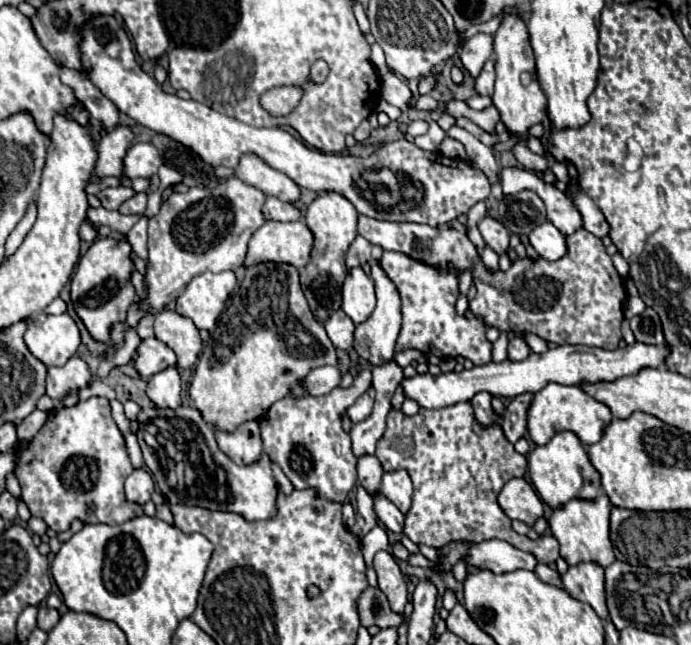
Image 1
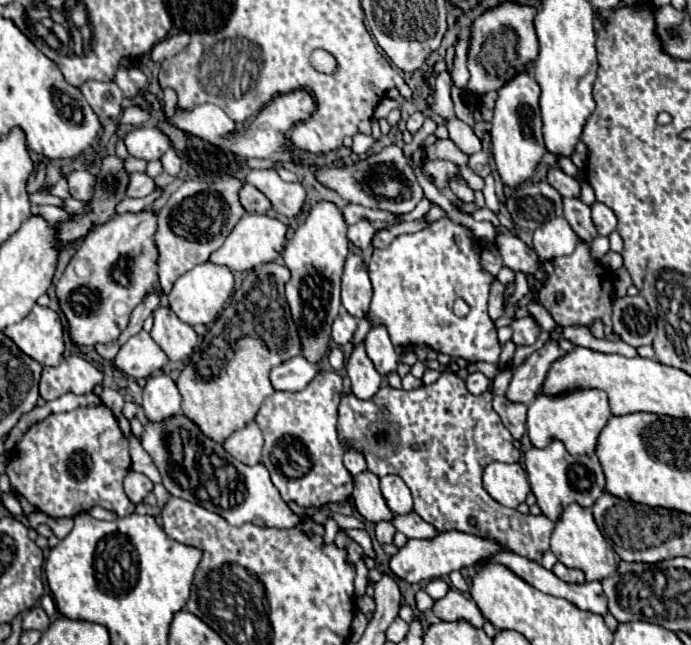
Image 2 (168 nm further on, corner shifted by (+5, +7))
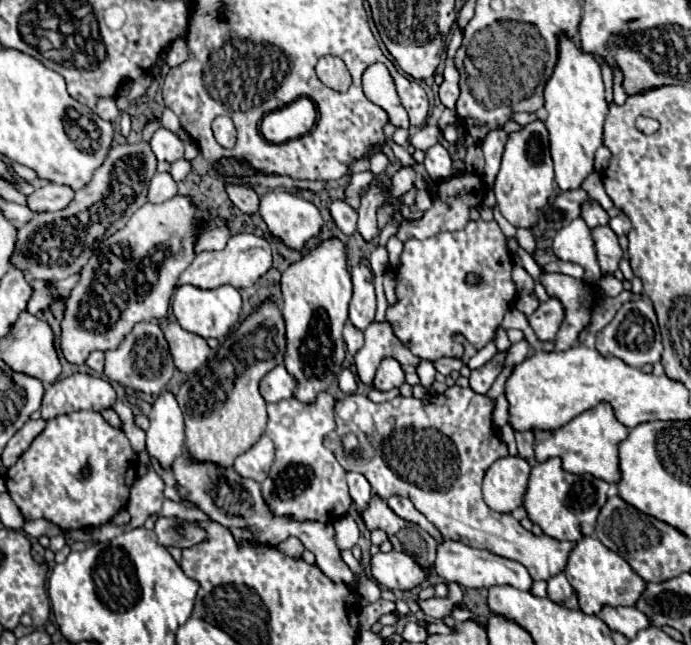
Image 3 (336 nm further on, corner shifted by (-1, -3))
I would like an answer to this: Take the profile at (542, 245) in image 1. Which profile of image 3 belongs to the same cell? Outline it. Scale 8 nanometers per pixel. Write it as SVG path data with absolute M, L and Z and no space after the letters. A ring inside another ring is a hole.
M581 216L557 232L557 236L553 238L553 250L559 260L579 264L585 270L585 282L599 284L601 270L597 262L595 242L589 226Z

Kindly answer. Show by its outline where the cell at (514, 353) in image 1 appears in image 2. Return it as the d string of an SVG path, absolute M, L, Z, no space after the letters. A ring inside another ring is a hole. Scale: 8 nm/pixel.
M533 316L515 320L511 324L511 328L513 328L513 338L511 340L513 340L515 346L531 346L531 344L535 344L535 340L539 336L539 326L535 324Z

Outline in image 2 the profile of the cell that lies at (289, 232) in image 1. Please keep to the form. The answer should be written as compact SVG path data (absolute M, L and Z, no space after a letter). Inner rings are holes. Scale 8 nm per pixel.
M245 214L233 232L227 236L225 244L211 254L211 262L223 264L229 270L251 270L255 266L261 266L265 262L273 262L281 256L287 244L287 224L283 224L279 218L271 218L265 214Z

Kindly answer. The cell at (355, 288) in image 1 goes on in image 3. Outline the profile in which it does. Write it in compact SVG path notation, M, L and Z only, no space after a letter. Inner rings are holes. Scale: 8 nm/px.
M355 264L351 268L351 282L353 282L353 298L349 304L349 322L365 330L377 310L377 300L375 300L375 290L373 290L373 272L365 264Z

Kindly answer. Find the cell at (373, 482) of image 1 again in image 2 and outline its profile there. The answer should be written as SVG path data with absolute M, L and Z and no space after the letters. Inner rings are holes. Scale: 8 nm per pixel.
M369 470L361 472L353 478L353 482L355 482L353 502L365 520L381 522L381 520L393 518L393 512L387 508L385 498L379 490L379 478L373 472L369 472Z

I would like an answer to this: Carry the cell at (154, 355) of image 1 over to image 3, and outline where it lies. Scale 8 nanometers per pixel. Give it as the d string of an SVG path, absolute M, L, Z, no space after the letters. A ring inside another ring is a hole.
M157 322L135 324L135 328L123 338L119 348L105 352L105 370L103 372L111 382L131 386L147 396L159 396L175 372L173 358L169 354L169 346L167 346L161 326Z

